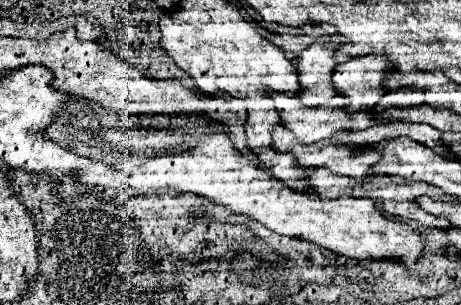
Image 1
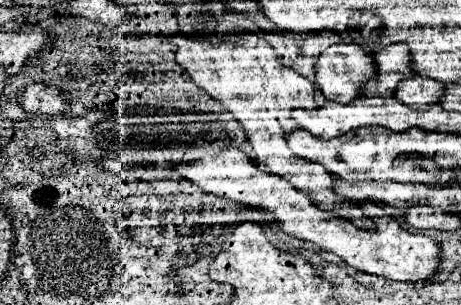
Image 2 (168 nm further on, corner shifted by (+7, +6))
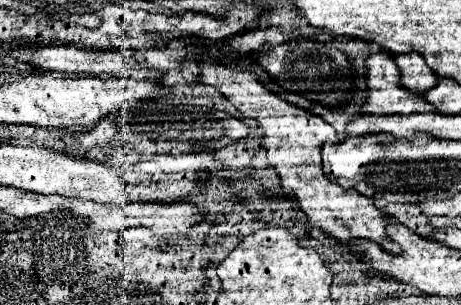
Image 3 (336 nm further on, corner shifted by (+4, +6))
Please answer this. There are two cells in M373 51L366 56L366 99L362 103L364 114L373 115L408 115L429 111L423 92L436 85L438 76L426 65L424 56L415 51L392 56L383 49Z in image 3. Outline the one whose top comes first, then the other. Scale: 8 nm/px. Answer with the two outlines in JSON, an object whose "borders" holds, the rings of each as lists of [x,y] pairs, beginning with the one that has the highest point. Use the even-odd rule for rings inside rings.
{"borders":[[[[383,49],[373,51],[366,56],[366,99],[362,103],[364,114],[373,115],[408,115],[412,113],[423,113],[429,111],[427,101],[424,100],[423,94],[411,93],[404,88],[400,88],[398,78],[400,78],[400,71],[393,59],[392,54],[384,52]]],[[[415,51],[393,56],[400,71],[398,84],[400,88],[411,93],[423,94],[424,91],[436,85],[438,76],[426,65],[424,56]]]]}

